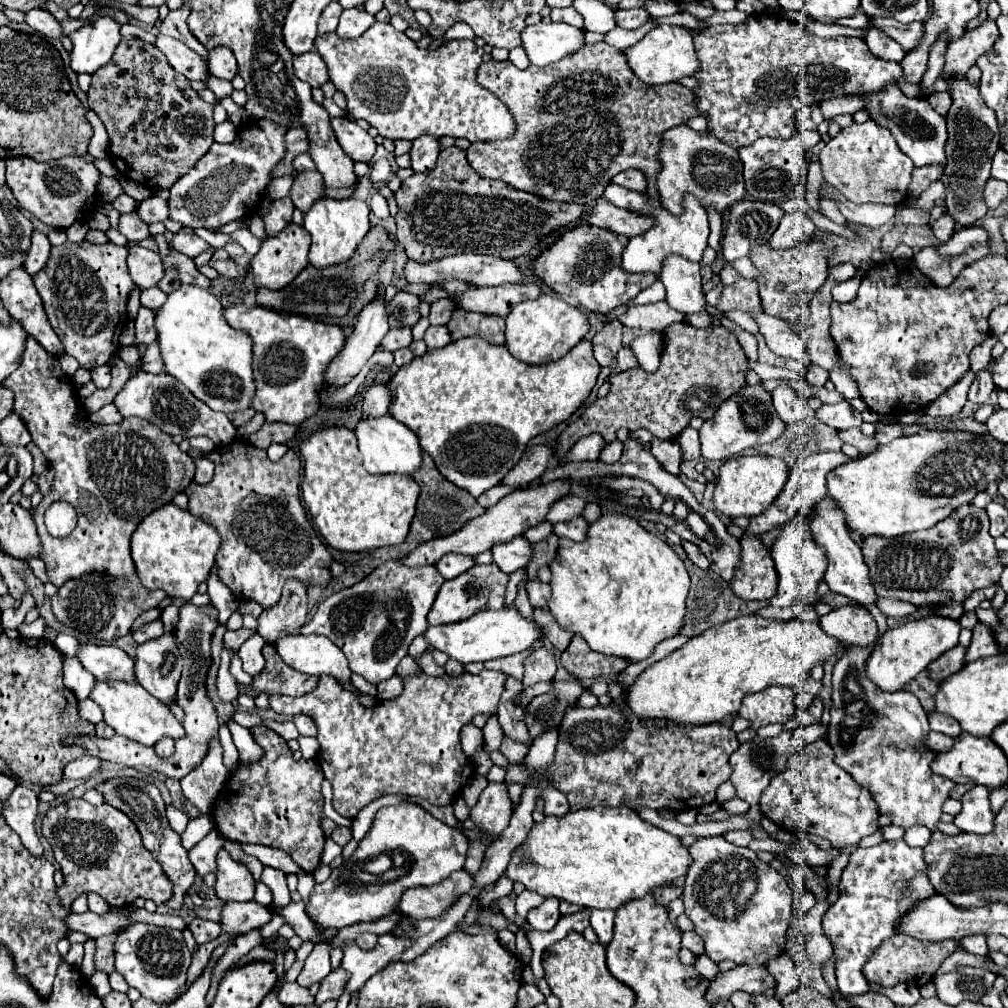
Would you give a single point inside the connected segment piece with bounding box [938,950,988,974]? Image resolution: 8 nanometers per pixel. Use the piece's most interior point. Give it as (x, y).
(960, 958)

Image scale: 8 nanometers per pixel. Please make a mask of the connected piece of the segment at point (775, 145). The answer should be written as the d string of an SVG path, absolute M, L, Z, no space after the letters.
M816 130L810 132L794 132L788 140L778 138L758 138L752 146L740 148L740 160L744 164L744 182L746 192L756 200L780 200L792 192L792 188L800 182L806 182L806 170L810 164L812 148L820 140Z

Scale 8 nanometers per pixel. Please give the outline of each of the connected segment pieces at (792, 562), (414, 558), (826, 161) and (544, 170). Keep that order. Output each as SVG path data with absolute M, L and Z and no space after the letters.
M814 510L806 512L806 514L798 514L798 518L794 518L794 522L786 522L786 526L782 526L774 546L772 546L772 558L776 564L776 572L778 572L778 592L776 596L770 600L772 606L792 606L798 600L814 604L816 602L816 586L822 580L824 572L826 572L826 552L818 546L818 542L814 542L814 534L810 530L810 522L812 522Z
M552 482L546 486L530 486L528 490L514 490L510 494L506 494L498 504L486 508L486 514L472 518L470 522L466 522L466 526L462 526L462 530L446 536L446 538L434 538L434 542L424 542L422 546L418 546L418 550L412 550L408 556L404 556L400 562L404 566L428 566L428 564L436 564L442 556L454 552L454 554L464 554L464 556L474 556L480 554L484 550L490 550L492 544L496 542L508 542L516 536L520 536L524 530L540 524L542 520L546 520L546 514L550 510L550 506L568 494L566 482Z
M868 120L864 124L852 124L844 128L836 138L828 140L820 152L822 176L828 184L844 194L854 204L900 204L908 194L910 174L914 164L900 152L890 130L880 128Z
M606 42L588 44L578 50L578 54L566 56L554 66L546 68L528 66L526 70L518 70L508 60L488 60L478 66L478 82L482 88L494 92L494 96L498 96L506 104L510 114L514 114L516 132L514 138L502 142L470 144L466 150L468 164L482 178L502 180L516 190L524 190L554 202L574 202L590 208L596 204L598 198L602 198L604 188L610 184L612 176L628 168L636 168L646 174L646 194L650 196L650 204L658 206L660 196L656 188L656 172L660 170L660 162L656 154L660 148L662 132L684 124L688 118L700 114L694 106L694 94L690 92L690 88L684 88L676 82L666 86L646 86L630 72L626 56Z

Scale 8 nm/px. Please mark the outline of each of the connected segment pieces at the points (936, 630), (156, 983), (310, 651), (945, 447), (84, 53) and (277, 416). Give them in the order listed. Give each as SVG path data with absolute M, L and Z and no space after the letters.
M926 616L922 620L910 620L894 628L888 628L880 636L876 648L872 650L866 662L866 672L878 688L882 688L884 692L896 692L902 686L906 686L910 680L914 680L922 670L926 670L926 666L932 660L942 656L946 650L954 648L958 644L958 634L960 634L960 624L944 616Z
M134 924L116 938L116 970L144 998L156 1004L170 1004L186 992L186 972L190 968L190 952L180 930L160 928L154 924Z
M294 634L274 640L272 646L276 648L278 656L282 656L282 660L298 672L310 676L330 674L334 678L350 680L346 656L324 636Z
M920 430L912 436L902 436L892 440L886 446L878 446L872 454L850 460L828 474L828 496L836 502L838 510L844 512L844 520L850 532L856 532L860 538L882 536L896 538L908 532L926 530L950 516L960 504L972 502L972 498L986 490L988 482L1004 478L1002 472L1002 450L1004 444L996 442L988 434L974 436L970 432L938 432L938 430Z
M102 16L72 32L70 40L70 68L76 74L94 74L110 62L120 42L120 24L108 16Z
M232 304L224 310L224 318L232 328L246 330L254 344L254 358L252 358L252 374L256 382L256 394L252 398L252 408L256 412L262 412L266 422L286 422L286 424L302 424L306 418L314 416L318 412L318 392L322 388L324 370L344 346L344 332L340 326L324 324L318 320L310 320L306 316L296 314L278 314L274 310L268 310L264 306L244 306L244 304Z

